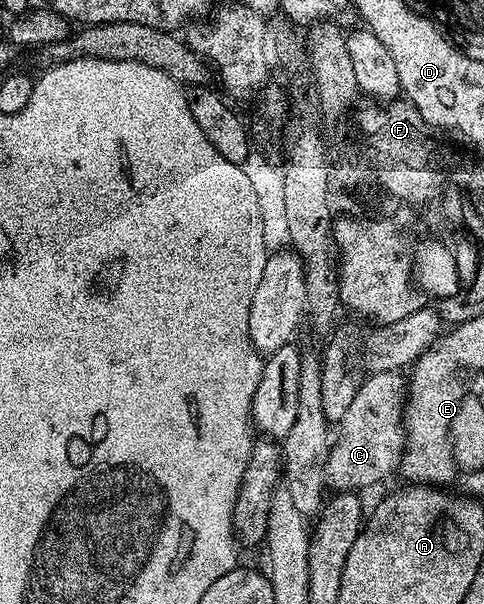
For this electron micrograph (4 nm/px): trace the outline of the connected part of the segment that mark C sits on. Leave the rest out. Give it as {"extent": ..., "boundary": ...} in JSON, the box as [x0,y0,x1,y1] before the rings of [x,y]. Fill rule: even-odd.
{"extent":[325,372,406,492],"boundary":[[[378,372],[369,375],[368,381],[359,385],[350,408],[338,423],[340,433],[335,433],[325,466],[327,487],[336,492],[361,490],[367,484],[376,484],[395,473],[400,466],[404,450],[402,421],[406,405],[406,392],[396,372]]]}

